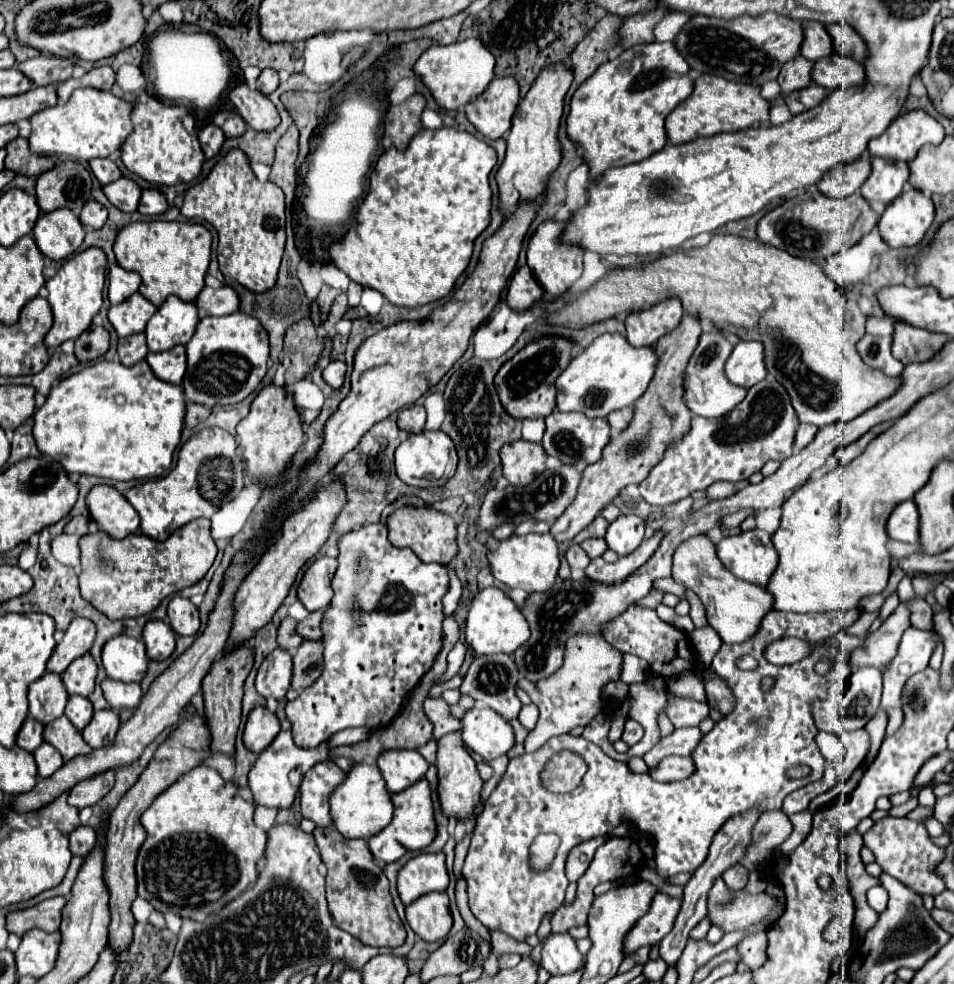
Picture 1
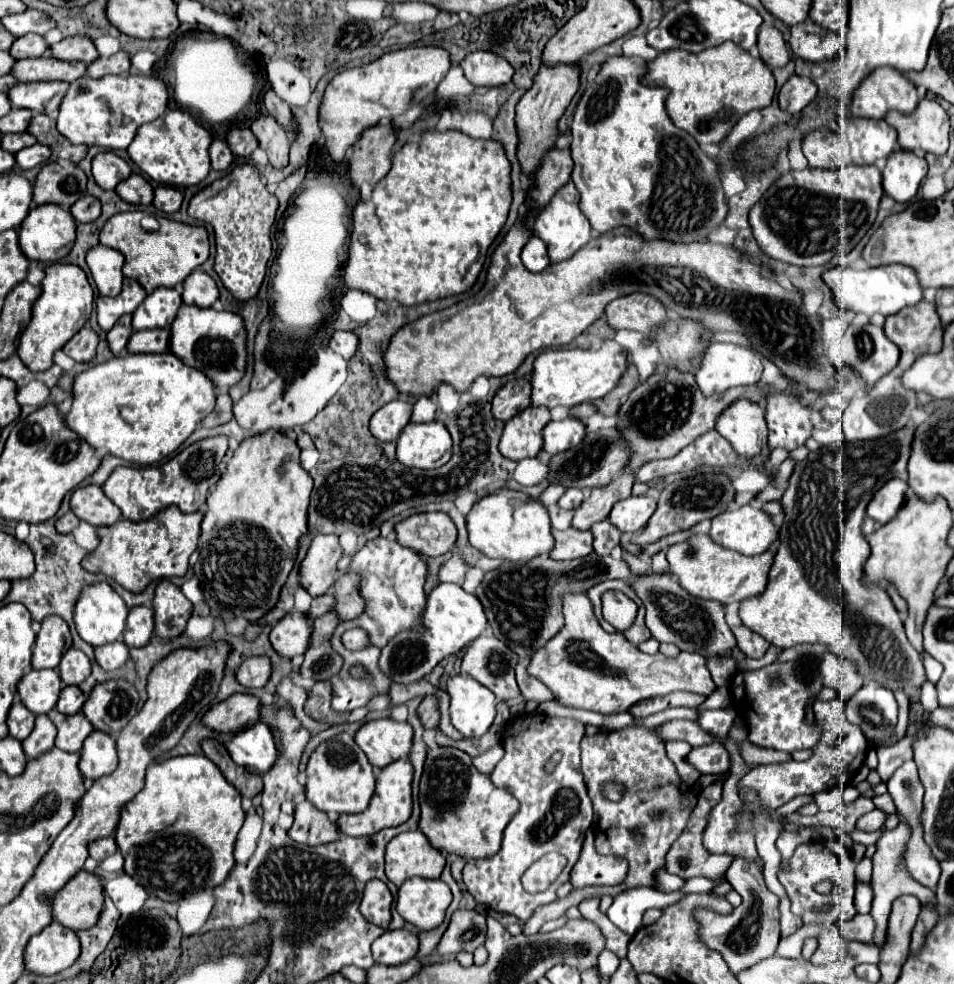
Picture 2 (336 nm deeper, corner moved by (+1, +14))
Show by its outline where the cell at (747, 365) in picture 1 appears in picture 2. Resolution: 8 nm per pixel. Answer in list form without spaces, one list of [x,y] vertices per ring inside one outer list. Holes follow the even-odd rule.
[[[714,342],[702,358],[696,382],[704,396],[712,396],[734,386],[756,384],[760,376],[762,362],[754,352],[730,342]]]

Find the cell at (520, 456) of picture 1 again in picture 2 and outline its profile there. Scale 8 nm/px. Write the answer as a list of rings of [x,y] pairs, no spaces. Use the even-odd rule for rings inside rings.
[[[528,406],[506,422],[500,440],[500,452],[508,460],[534,458],[542,450],[542,430],[550,422],[550,410],[540,406]]]

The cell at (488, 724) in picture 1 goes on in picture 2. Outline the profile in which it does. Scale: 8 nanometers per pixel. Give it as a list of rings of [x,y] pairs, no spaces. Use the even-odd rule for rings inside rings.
[[[466,674],[448,678],[450,720],[468,738],[482,736],[496,716],[496,696]]]

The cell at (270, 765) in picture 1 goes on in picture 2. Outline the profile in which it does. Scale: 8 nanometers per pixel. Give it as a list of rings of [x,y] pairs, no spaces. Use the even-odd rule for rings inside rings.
[[[262,722],[228,736],[224,746],[228,748],[232,760],[252,774],[268,772],[278,758],[274,734]]]

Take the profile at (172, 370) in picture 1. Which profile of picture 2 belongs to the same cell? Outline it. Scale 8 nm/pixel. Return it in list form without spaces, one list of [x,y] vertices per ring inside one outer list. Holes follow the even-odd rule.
[[[158,328],[158,330],[140,330],[140,332],[134,332],[130,336],[126,348],[132,354],[168,352],[168,348],[170,348],[170,330]]]

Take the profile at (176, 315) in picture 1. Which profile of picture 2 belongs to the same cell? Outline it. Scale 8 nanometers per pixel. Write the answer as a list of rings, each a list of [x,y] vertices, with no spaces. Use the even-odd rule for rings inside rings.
[[[156,288],[156,292],[148,294],[144,304],[134,312],[134,330],[148,328],[170,328],[174,322],[178,308],[182,306],[182,296],[174,288]]]

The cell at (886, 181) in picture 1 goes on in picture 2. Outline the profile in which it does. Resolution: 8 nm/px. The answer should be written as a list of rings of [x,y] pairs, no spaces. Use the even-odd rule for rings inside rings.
[[[854,118],[846,124],[848,142],[852,146],[852,162],[856,166],[882,164],[896,150],[896,130],[884,120]]]

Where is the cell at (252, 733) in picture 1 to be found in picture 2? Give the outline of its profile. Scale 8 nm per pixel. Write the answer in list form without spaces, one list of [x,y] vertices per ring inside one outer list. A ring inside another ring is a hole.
[[[234,694],[214,706],[202,716],[202,724],[214,732],[230,734],[256,724],[260,718],[260,700],[250,694]]]

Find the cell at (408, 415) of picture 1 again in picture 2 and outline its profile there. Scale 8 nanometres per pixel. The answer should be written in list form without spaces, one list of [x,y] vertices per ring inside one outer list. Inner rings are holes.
[[[392,400],[386,406],[382,406],[372,418],[370,418],[370,432],[380,442],[394,442],[398,440],[402,428],[410,422],[412,404],[404,400]]]

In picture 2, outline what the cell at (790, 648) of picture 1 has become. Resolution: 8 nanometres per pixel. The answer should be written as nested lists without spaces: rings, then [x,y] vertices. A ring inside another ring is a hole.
[[[732,622],[732,632],[734,632],[734,638],[736,638],[736,646],[738,650],[748,656],[748,658],[762,658],[764,652],[768,650],[768,642],[764,638],[760,638],[756,632],[748,630],[744,624],[734,624]]]

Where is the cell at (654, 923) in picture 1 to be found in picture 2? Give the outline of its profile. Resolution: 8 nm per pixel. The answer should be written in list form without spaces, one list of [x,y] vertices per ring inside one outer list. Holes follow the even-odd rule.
[[[716,782],[716,784],[712,784],[712,786],[708,786],[708,788],[704,788],[704,790],[700,792],[698,806],[692,810],[690,820],[688,820],[688,824],[686,824],[682,836],[670,846],[670,850],[668,850],[668,854],[666,854],[666,870],[668,870],[668,872],[672,872],[672,874],[676,874],[676,876],[680,876],[680,878],[684,878],[684,880],[688,880],[690,876],[720,878],[722,874],[726,874],[726,870],[728,870],[728,866],[732,864],[734,856],[728,856],[728,854],[722,854],[722,856],[720,856],[720,854],[710,854],[710,852],[702,846],[702,832],[704,832],[704,828],[706,828],[706,824],[708,824],[708,814],[710,814],[710,810],[720,802],[720,798],[722,798],[722,782]]]

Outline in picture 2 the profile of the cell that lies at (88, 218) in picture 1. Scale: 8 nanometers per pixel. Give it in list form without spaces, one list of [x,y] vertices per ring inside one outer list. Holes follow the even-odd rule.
[[[86,194],[70,208],[70,212],[78,222],[84,222],[84,224],[94,222],[100,216],[100,200]]]

